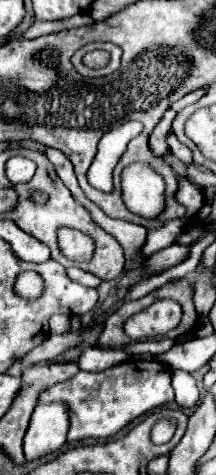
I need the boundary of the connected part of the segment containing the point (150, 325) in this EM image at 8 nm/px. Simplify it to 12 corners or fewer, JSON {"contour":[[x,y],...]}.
{"contour":[[154,301],[132,315],[124,331],[132,341],[164,337],[180,323],[182,307]]}

